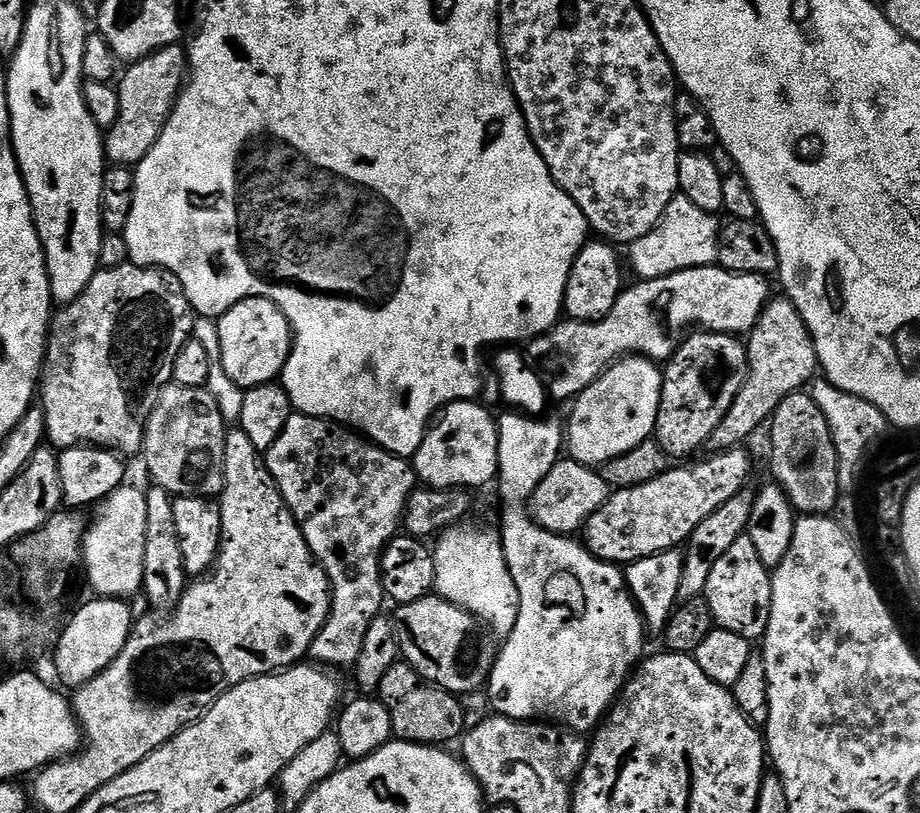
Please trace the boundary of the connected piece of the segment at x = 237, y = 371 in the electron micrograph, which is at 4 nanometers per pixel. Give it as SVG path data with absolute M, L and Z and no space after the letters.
M251 296L219 317L218 342L222 346L220 361L226 374L230 374L230 382L247 390L281 379L285 366L290 363L294 337L286 314L282 314L274 302Z

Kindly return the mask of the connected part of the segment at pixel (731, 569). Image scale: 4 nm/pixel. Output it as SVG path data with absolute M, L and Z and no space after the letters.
M748 535L739 536L714 562L714 570L710 570L710 578L706 582L703 600L711 608L712 618L717 628L725 628L739 636L743 632L756 632L763 637L770 622L770 606L772 605L772 572L758 558L758 549L750 542Z

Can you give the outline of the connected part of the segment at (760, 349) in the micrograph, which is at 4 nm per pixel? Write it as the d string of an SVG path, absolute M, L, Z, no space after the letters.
M769 299L758 322L747 333L748 377L742 390L738 390L738 398L734 398L734 406L730 406L726 418L722 418L718 430L708 439L709 453L728 452L747 445L747 440L771 421L777 406L791 392L807 389L817 375L818 361L810 330L806 330L806 322L802 322L802 314L798 314L794 302L779 299Z

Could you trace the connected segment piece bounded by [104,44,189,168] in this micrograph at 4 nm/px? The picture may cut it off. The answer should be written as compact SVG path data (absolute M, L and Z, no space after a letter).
M180 44L152 52L123 69L116 88L118 122L114 122L114 126L107 129L104 136L104 154L109 165L132 168L141 164L146 154L150 154L154 142L158 142L166 126L172 107L176 105L176 99L180 97L188 69L188 53Z

